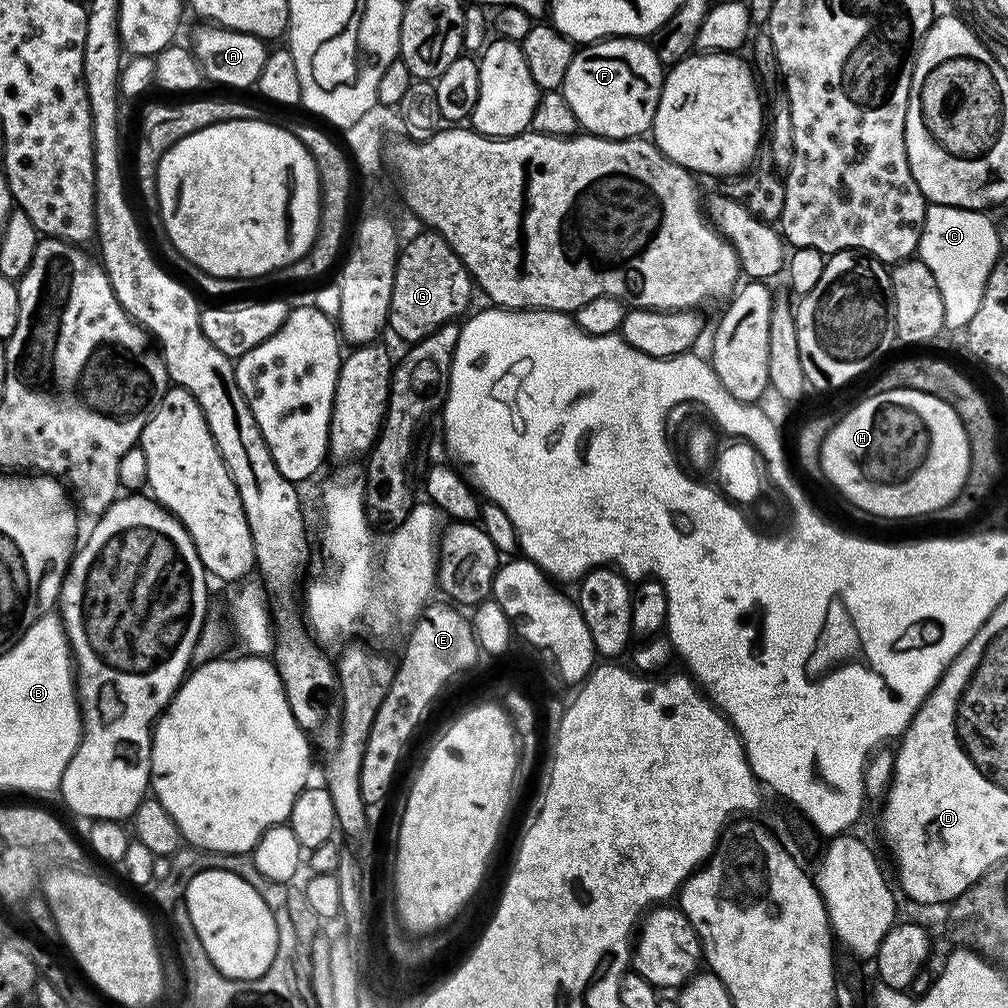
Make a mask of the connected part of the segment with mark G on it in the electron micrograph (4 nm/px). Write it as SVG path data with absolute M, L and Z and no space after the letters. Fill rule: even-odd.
M431 230L422 231L401 247L391 310L388 312L389 329L408 344L420 341L438 326L458 318L456 316L465 315L472 298L472 288L474 292L471 273L445 238Z

